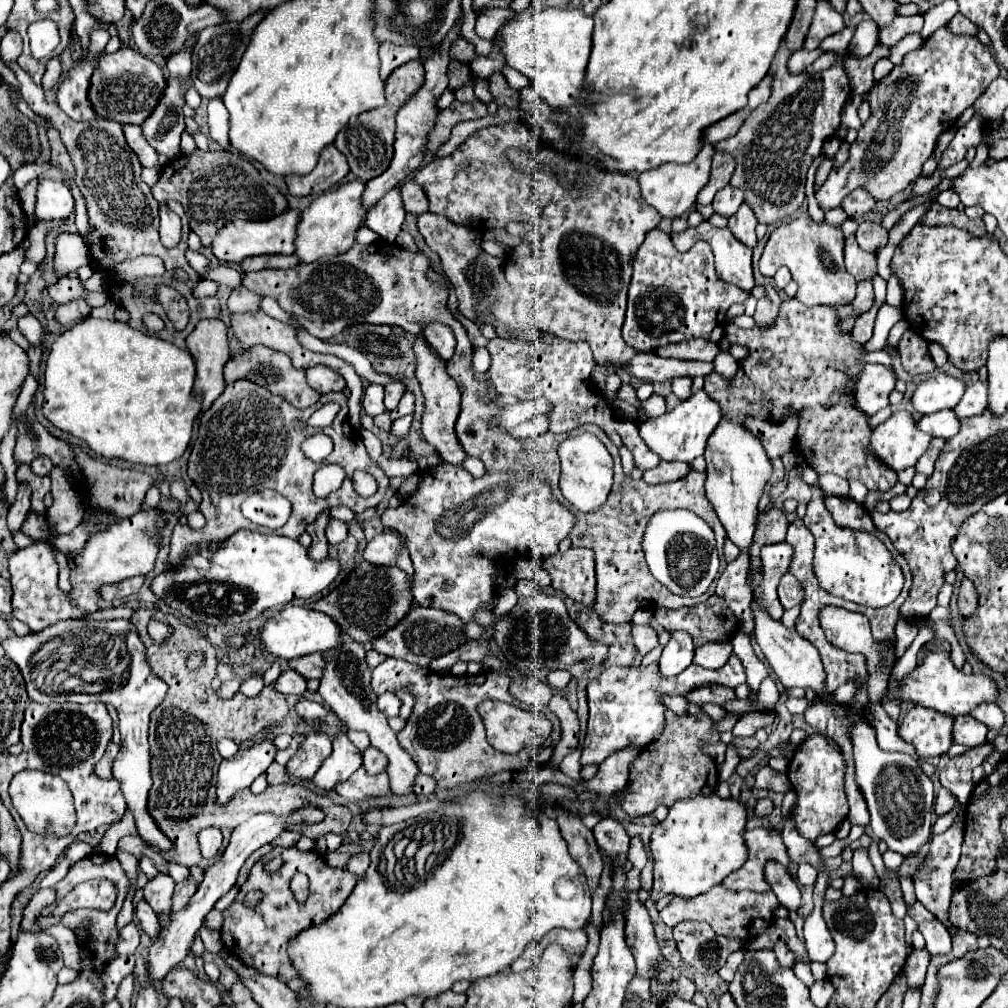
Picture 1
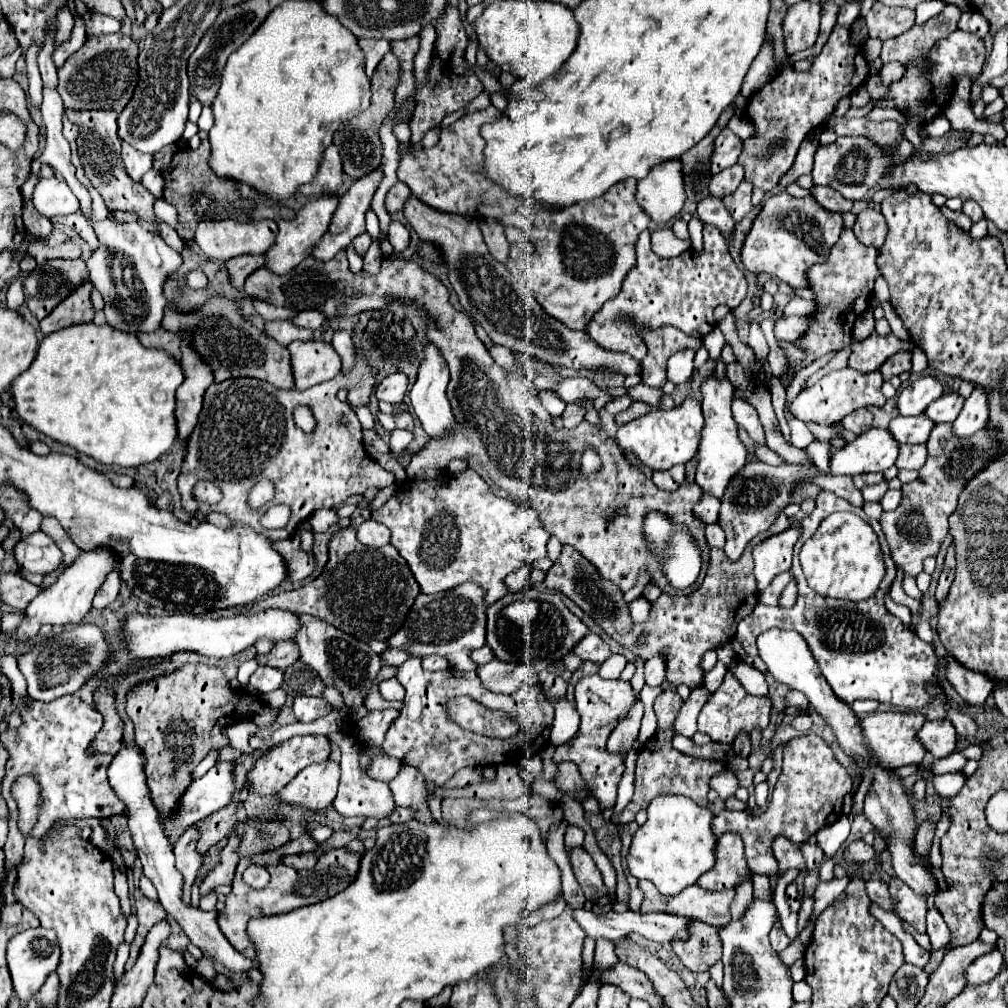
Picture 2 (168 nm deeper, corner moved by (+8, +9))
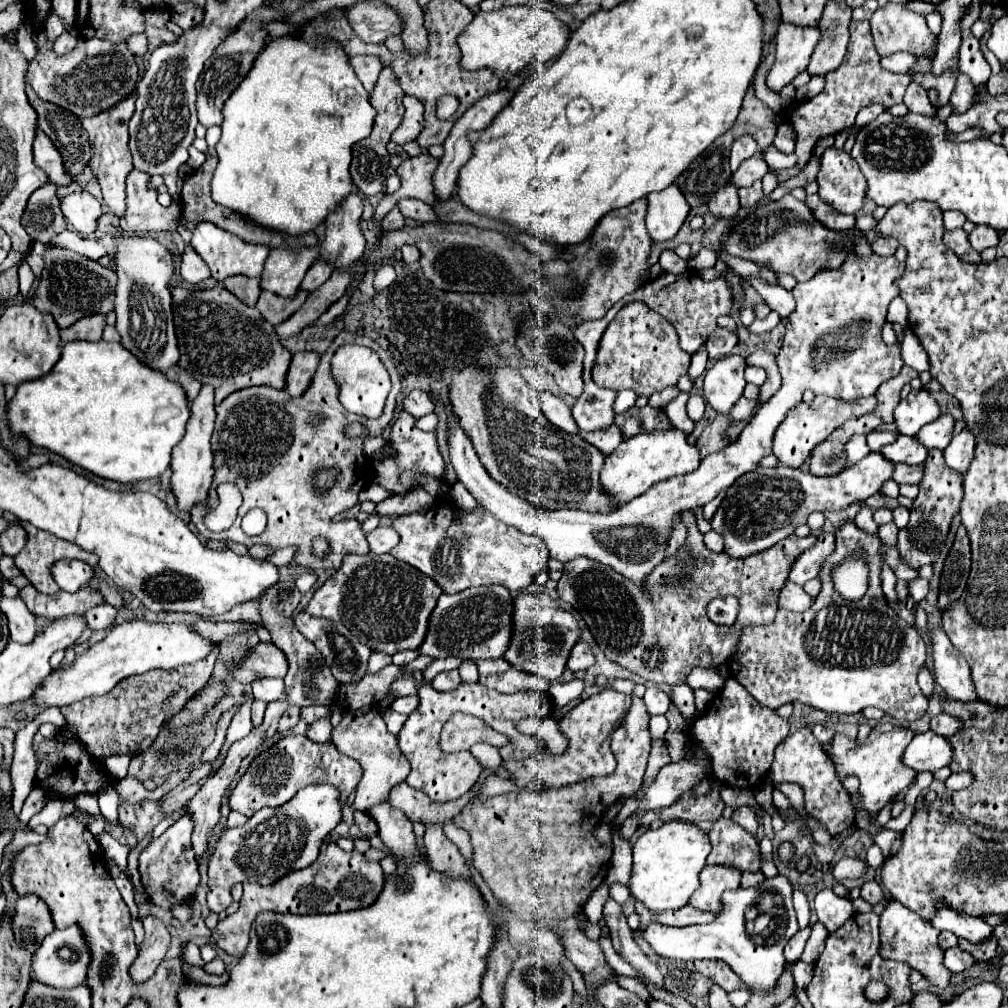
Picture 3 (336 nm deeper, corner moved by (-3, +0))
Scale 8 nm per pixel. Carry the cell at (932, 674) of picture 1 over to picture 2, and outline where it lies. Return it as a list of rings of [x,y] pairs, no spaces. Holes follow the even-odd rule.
[[[821,491],[817,495],[815,511],[807,519],[803,519],[801,523],[793,523],[793,527],[799,527],[799,525],[801,525],[803,533],[801,533],[799,541],[795,543],[793,567],[791,567],[791,571],[799,583],[797,603],[791,609],[767,607],[767,605],[759,603],[755,607],[753,615],[749,615],[741,621],[741,625],[737,627],[737,633],[731,641],[737,661],[745,661],[751,667],[759,669],[761,673],[767,673],[767,667],[757,653],[757,645],[755,645],[757,637],[771,627],[793,629],[793,631],[801,633],[803,639],[807,641],[809,651],[817,659],[821,675],[825,677],[825,681],[833,689],[835,697],[845,701],[847,705],[851,705],[857,699],[873,699],[873,701],[889,703],[889,705],[895,705],[895,707],[907,709],[907,711],[927,707],[933,699],[925,691],[925,683],[935,681],[933,673],[937,671],[937,659],[935,659],[931,643],[921,641],[913,633],[911,625],[905,625],[901,619],[897,619],[895,615],[891,615],[885,609],[883,595],[895,579],[895,561],[891,559],[891,551],[889,551],[889,545],[887,545],[879,521],[869,519],[863,513],[863,509],[855,509],[845,499],[839,499],[829,491]],[[833,511],[851,511],[851,513],[857,513],[861,519],[865,517],[865,521],[873,527],[873,531],[879,537],[881,553],[883,553],[883,561],[885,561],[885,577],[881,581],[881,589],[877,589],[877,593],[871,599],[865,599],[865,601],[831,599],[831,597],[821,597],[819,593],[813,593],[813,589],[807,587],[805,575],[799,565],[799,549],[817,531],[817,525]]]

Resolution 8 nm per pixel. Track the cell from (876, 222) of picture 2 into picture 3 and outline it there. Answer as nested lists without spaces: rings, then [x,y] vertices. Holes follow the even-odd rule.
[[[878,236],[872,244],[872,252],[880,254],[880,256],[892,256],[898,248],[898,240],[890,238],[890,236]]]

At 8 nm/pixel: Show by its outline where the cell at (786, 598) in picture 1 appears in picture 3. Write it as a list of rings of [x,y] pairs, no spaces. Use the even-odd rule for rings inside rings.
[[[786,582],[784,588],[780,590],[780,600],[778,606],[790,612],[804,612],[808,610],[808,606],[812,606],[810,596],[802,590],[802,586],[796,586],[792,582]]]

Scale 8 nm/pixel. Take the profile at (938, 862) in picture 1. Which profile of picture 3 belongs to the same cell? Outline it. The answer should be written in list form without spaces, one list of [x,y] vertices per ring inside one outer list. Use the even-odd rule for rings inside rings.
[[[952,946],[944,952],[944,966],[950,970],[950,972],[962,972],[962,970],[968,970],[974,966],[974,958],[970,952],[962,950],[960,946]]]

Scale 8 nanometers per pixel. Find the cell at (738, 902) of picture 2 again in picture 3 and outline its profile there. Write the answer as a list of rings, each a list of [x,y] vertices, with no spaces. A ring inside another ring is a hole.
[[[744,872],[742,874],[742,888],[754,888],[754,886],[758,886],[760,882],[764,882],[766,880],[766,876],[762,874],[762,872],[756,872],[756,874],[752,874],[752,872]]]

